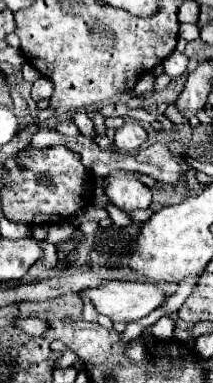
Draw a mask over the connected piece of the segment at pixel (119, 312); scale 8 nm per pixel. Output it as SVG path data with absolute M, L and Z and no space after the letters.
M109 281L97 289L85 291L95 309L113 321L137 321L165 301L165 291L157 283L133 283L133 281Z

